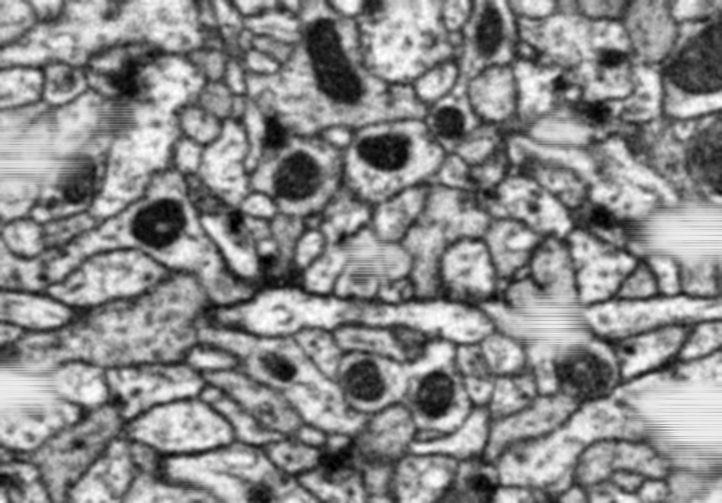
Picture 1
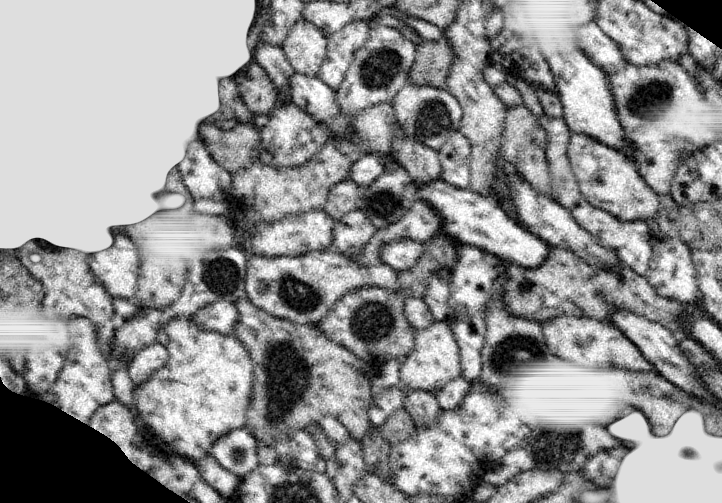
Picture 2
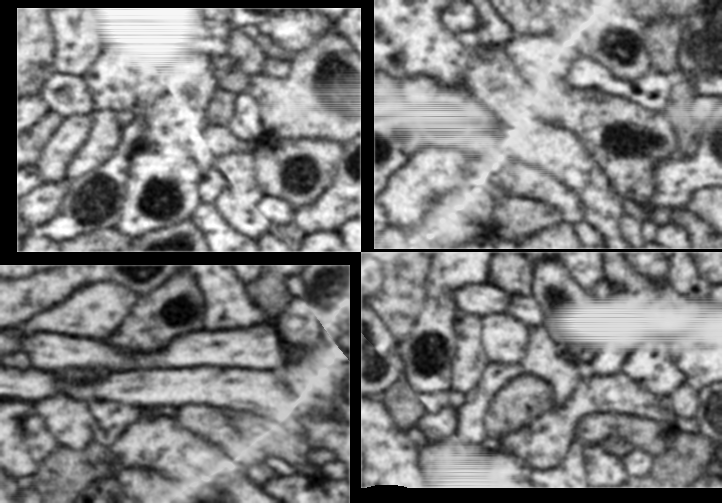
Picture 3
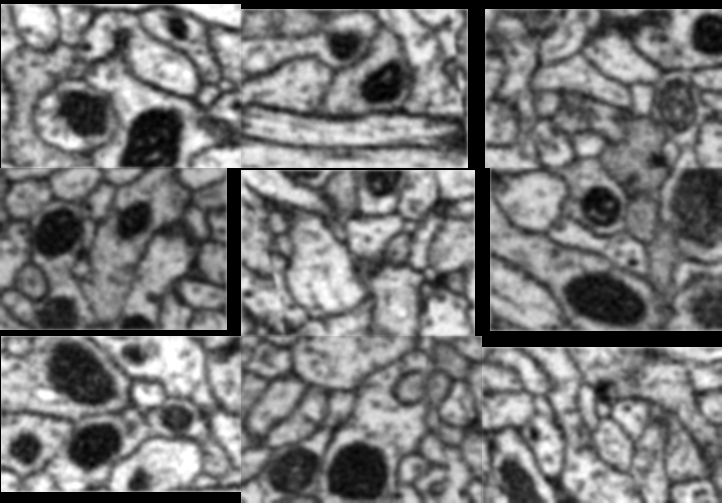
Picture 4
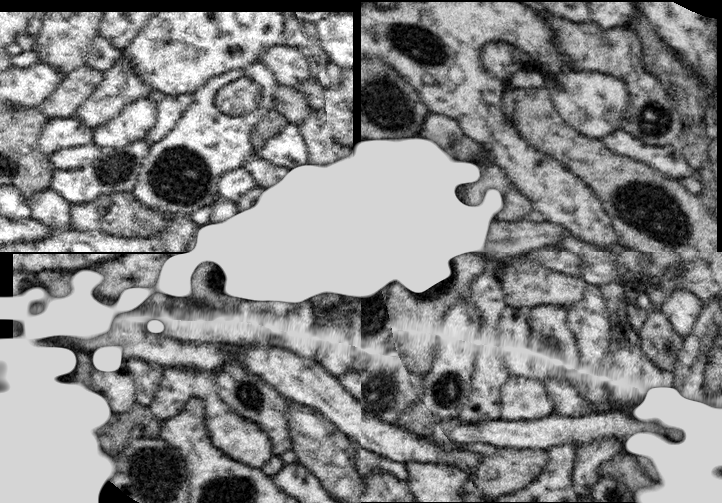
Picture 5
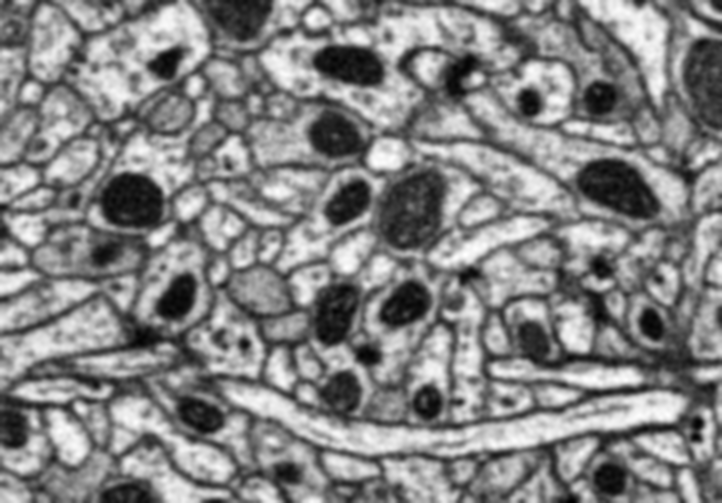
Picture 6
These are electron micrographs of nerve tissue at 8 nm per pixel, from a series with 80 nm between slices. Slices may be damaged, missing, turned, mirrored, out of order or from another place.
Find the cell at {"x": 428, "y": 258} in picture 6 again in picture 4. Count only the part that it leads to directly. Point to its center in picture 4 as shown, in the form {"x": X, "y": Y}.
{"x": 196, "y": 174}

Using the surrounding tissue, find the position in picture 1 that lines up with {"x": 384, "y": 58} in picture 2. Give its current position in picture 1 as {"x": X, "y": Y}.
{"x": 436, "y": 398}

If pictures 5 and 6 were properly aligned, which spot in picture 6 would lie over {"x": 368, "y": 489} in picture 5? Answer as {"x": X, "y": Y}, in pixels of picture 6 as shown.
{"x": 352, "y": 491}

